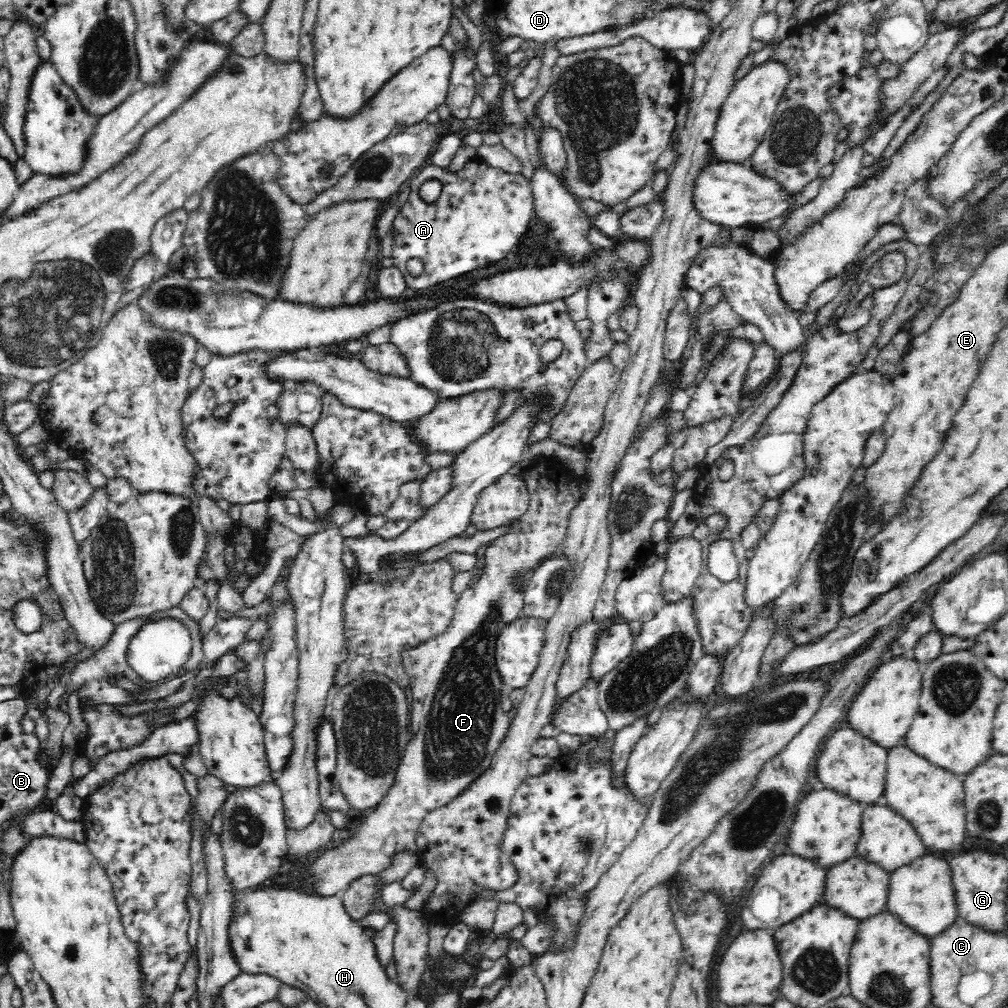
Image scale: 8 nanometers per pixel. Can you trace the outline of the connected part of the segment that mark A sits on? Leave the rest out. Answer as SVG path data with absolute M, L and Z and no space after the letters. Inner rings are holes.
M472 158L457 172L447 171L444 168L425 164L410 180L409 197L405 205L400 208L391 227L395 229L395 238L392 251L393 266L399 268L405 281L414 290L426 290L446 280L458 279L460 274L477 272L477 269L486 267L505 258L506 254L517 246L520 236L533 227L534 201L531 182L524 176L511 176L501 169L490 167L479 158ZM427 180L441 182L441 195L433 203L427 203L420 197L420 186ZM410 258L420 258L424 270L420 276L412 276L406 269L406 262Z

